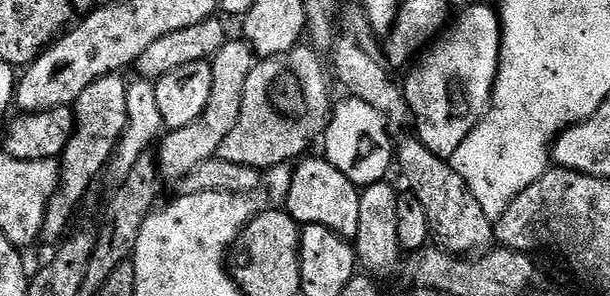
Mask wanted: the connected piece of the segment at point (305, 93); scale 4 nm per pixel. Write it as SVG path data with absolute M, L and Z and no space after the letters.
M305 45L291 47L286 53L272 55L269 59L260 59L246 77L246 89L242 93L242 109L238 121L222 141L219 158L234 161L234 165L250 165L257 169L274 169L283 163L291 164L305 154L304 150L312 142L319 140L328 127L332 117L334 98L328 89L330 75L320 64L320 59Z

